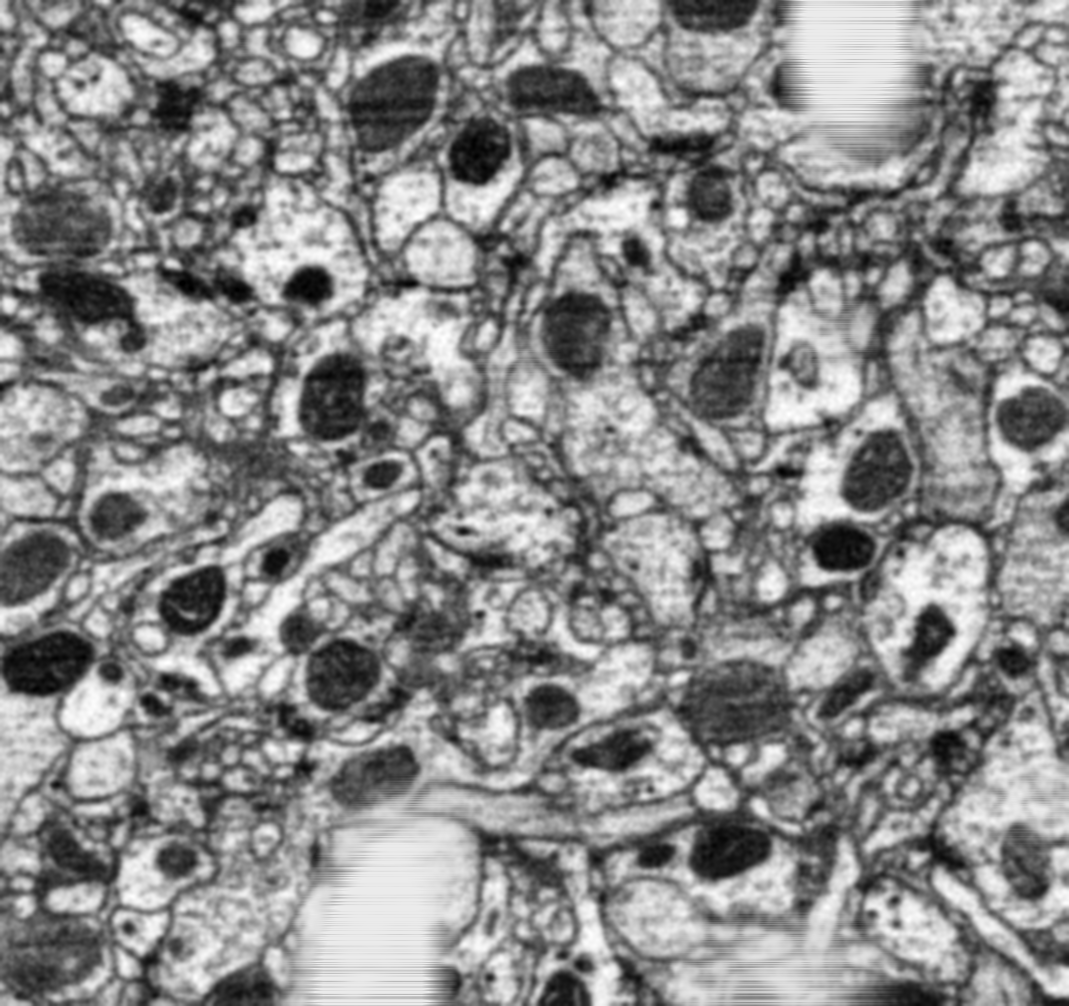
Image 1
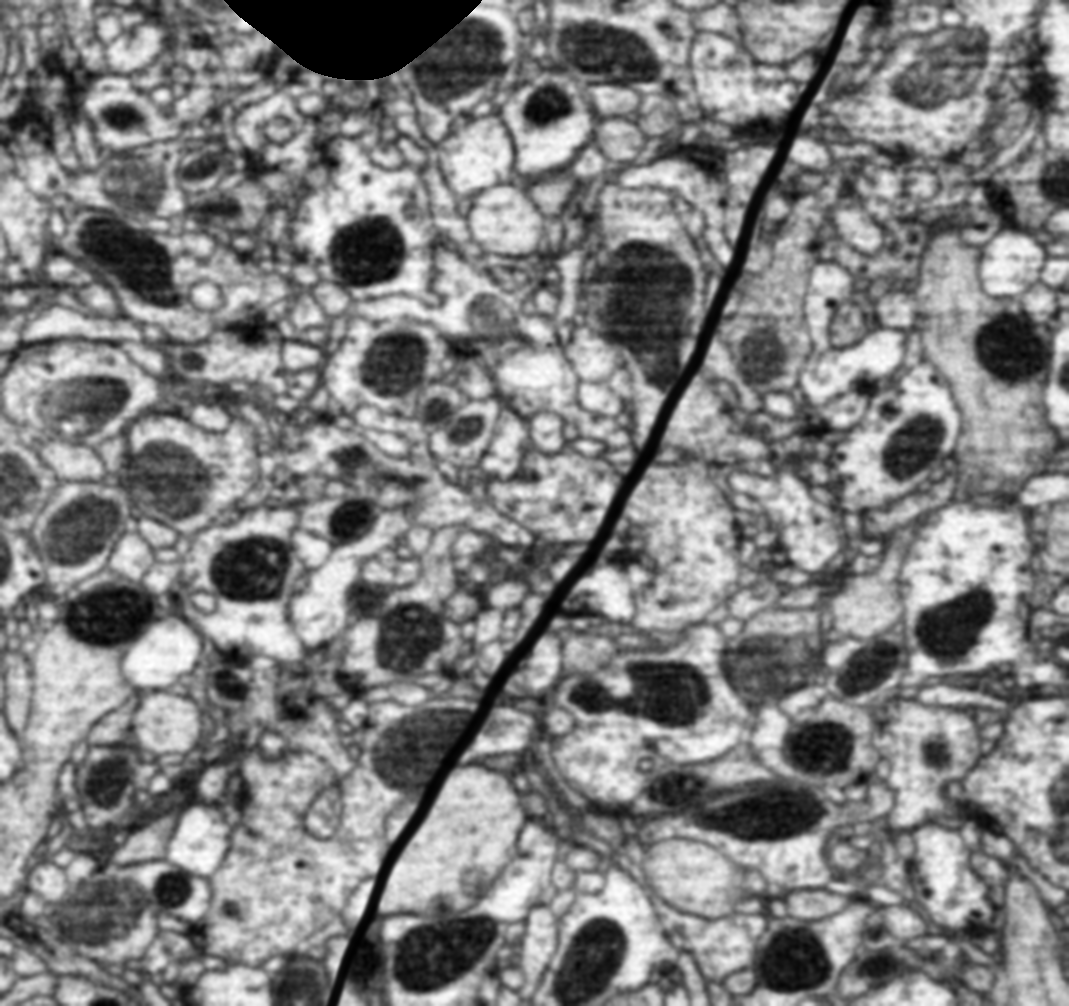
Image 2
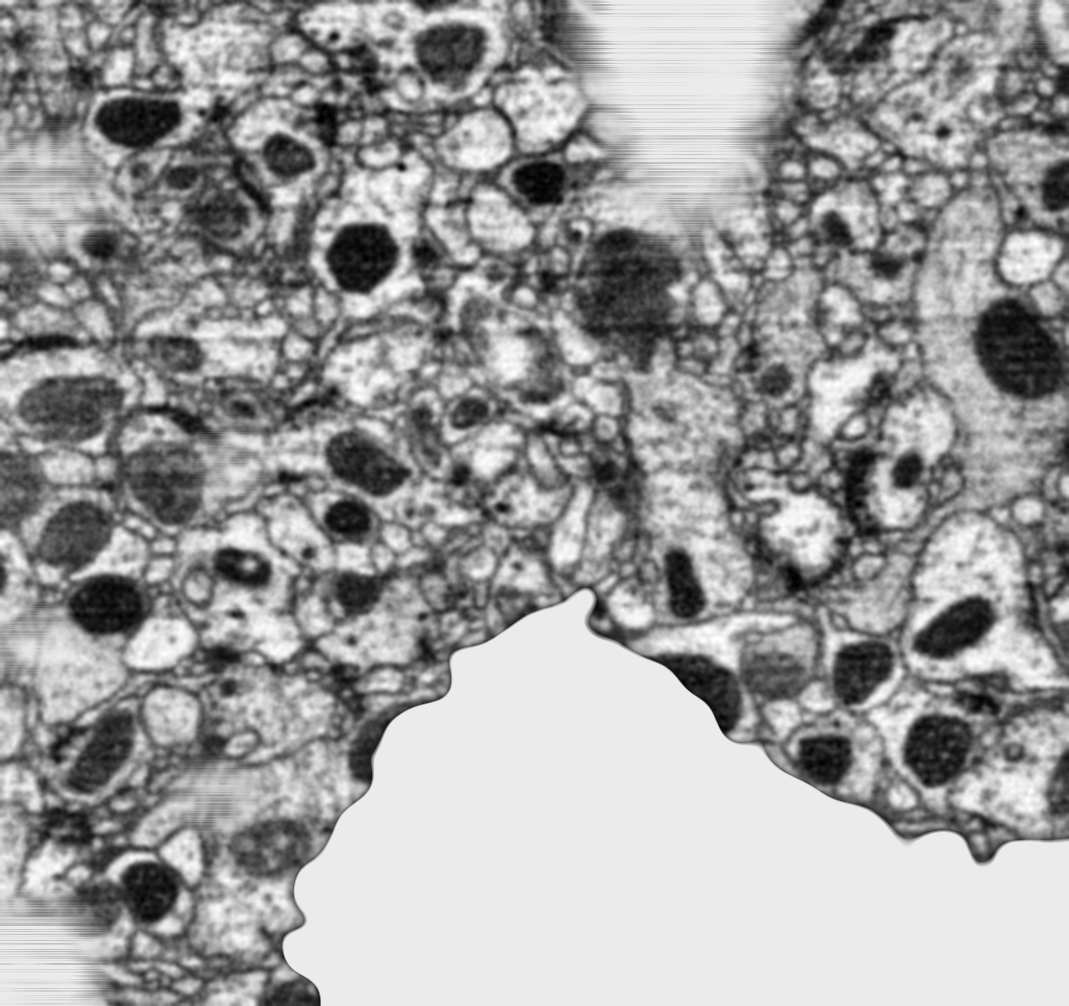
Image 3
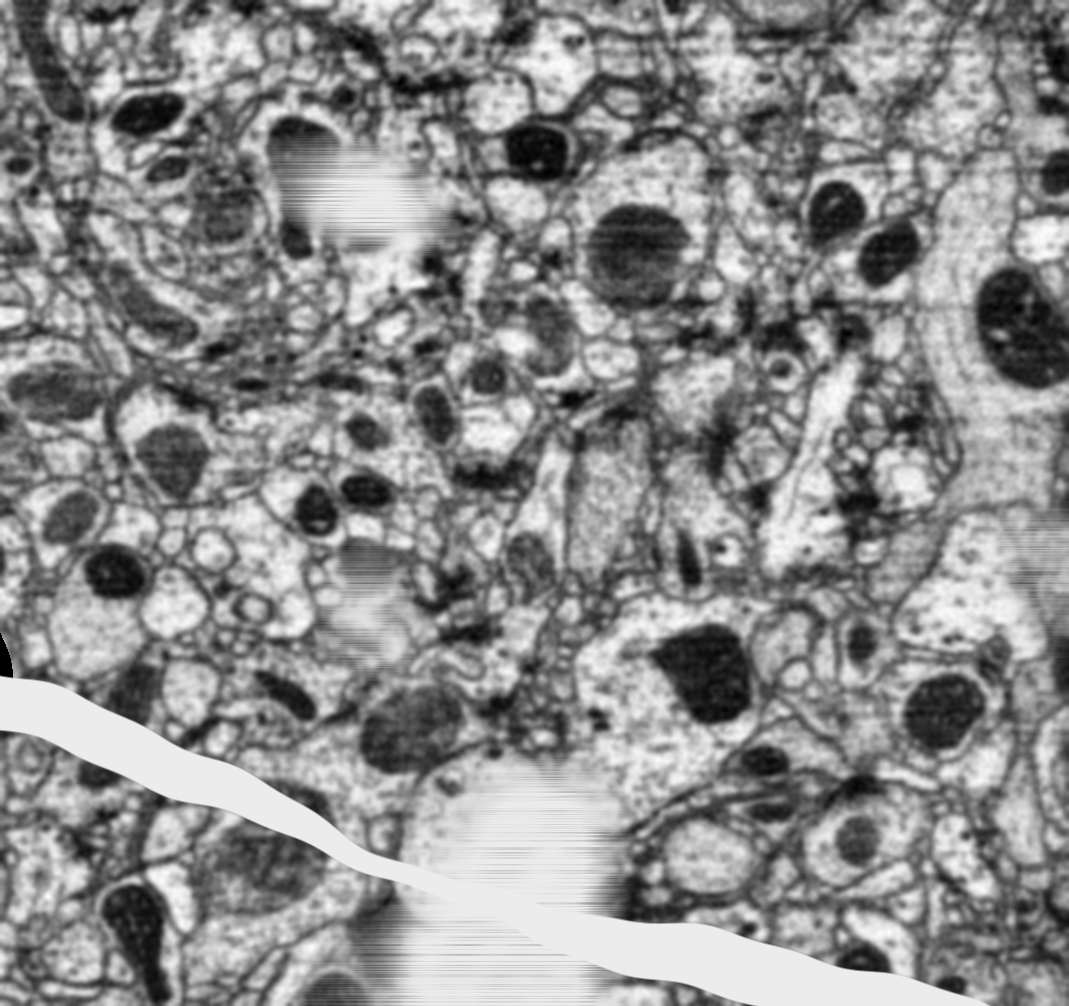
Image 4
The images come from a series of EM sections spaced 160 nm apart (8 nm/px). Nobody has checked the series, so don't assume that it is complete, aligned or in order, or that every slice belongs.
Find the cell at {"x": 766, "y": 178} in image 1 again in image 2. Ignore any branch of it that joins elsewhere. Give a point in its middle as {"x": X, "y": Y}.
{"x": 807, "y": 149}

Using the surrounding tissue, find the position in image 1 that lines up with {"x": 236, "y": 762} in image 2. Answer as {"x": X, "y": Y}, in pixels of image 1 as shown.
{"x": 179, "y": 800}

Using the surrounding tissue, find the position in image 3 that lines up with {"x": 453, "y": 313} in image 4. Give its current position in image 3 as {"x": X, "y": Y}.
{"x": 443, "y": 341}

